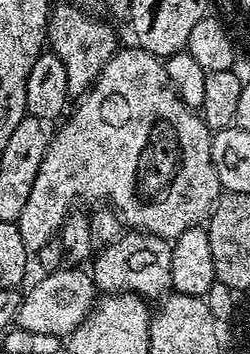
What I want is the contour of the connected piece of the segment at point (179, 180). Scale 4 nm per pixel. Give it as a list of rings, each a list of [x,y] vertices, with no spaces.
[[[120,48],[115,55],[105,64],[101,70],[101,76],[91,85],[90,90],[78,99],[79,102],[62,119],[59,131],[50,135],[45,160],[41,160],[41,168],[37,168],[37,180],[33,180],[33,188],[29,192],[29,201],[21,211],[18,223],[21,228],[21,240],[25,240],[25,248],[28,252],[37,252],[50,239],[56,237],[63,229],[63,221],[76,209],[78,202],[99,202],[95,204],[106,204],[119,215],[124,227],[131,230],[144,230],[146,234],[155,234],[158,238],[174,240],[181,236],[189,228],[206,223],[210,219],[211,211],[214,210],[216,202],[219,201],[221,187],[217,178],[217,168],[213,168],[213,152],[211,151],[212,130],[203,122],[202,113],[196,112],[192,107],[186,106],[181,96],[175,90],[175,86],[169,80],[164,59],[149,53],[148,50],[132,48]]]

